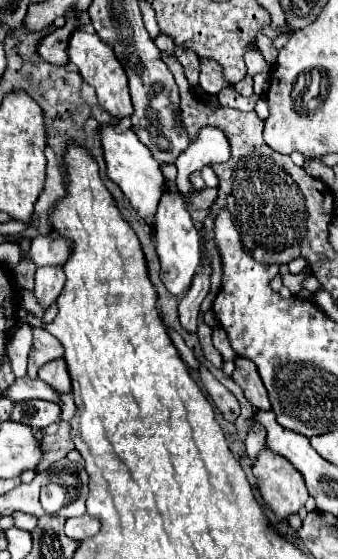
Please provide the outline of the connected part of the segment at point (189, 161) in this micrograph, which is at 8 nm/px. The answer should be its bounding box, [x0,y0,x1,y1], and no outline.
[175,127,229,197]

